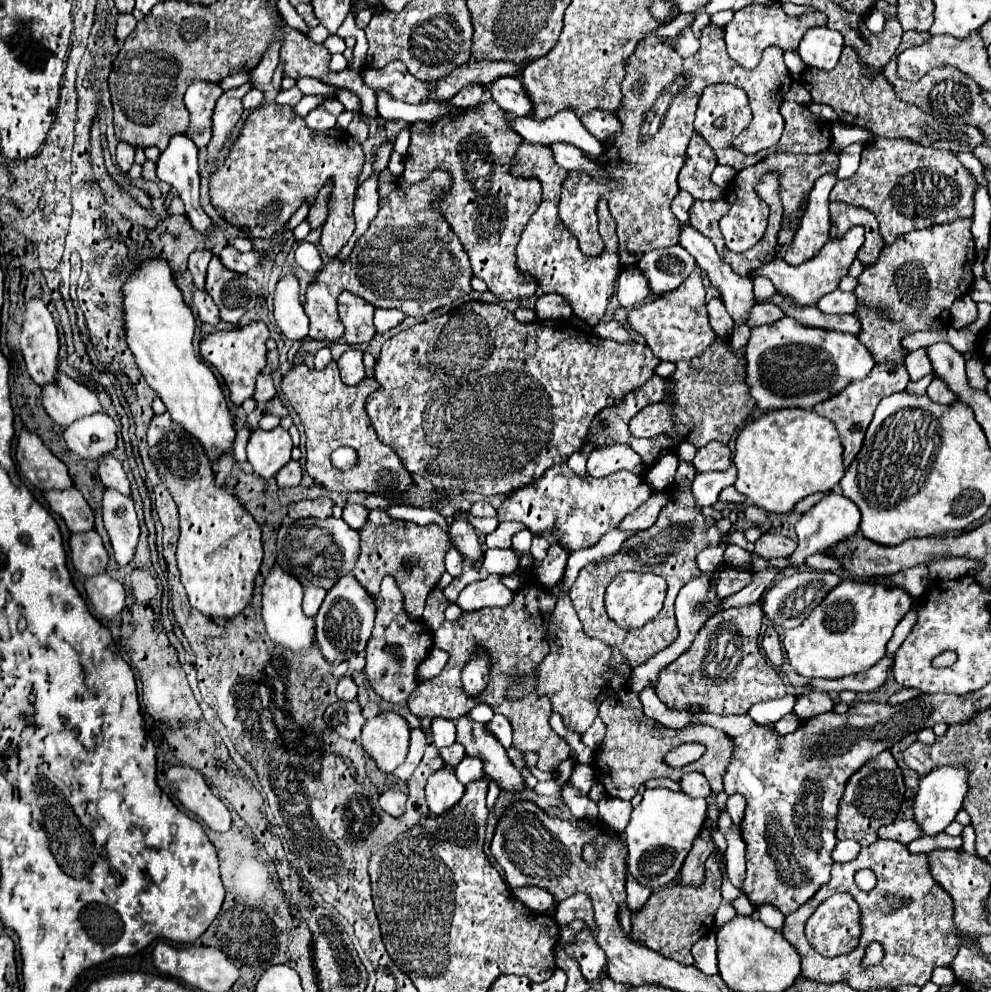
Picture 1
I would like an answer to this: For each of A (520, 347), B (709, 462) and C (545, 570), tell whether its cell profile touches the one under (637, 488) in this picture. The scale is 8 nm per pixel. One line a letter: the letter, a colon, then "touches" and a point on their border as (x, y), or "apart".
A: touches (538, 477)
B: apart
C: touches (563, 546)

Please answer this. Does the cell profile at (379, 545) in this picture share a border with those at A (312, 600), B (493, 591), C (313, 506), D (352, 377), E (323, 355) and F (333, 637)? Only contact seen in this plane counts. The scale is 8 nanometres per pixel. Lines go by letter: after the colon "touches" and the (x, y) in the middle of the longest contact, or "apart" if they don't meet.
A: apart
B: apart
C: apart
D: apart
E: apart
F: touches (363, 586)

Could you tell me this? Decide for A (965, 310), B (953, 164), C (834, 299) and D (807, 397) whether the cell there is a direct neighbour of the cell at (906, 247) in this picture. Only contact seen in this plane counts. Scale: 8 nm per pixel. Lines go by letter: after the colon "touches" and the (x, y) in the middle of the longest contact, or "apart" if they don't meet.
A: touches (952, 305)
B: touches (927, 228)
C: touches (857, 302)
D: touches (866, 348)

